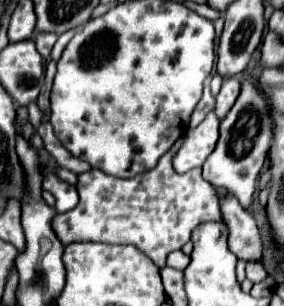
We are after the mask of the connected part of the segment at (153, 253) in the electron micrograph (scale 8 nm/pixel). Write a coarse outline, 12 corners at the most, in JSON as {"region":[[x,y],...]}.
{"region":[[181,137],[131,179],[81,173],[63,245],[131,243],[163,267],[221,221],[201,169],[173,169]]}

